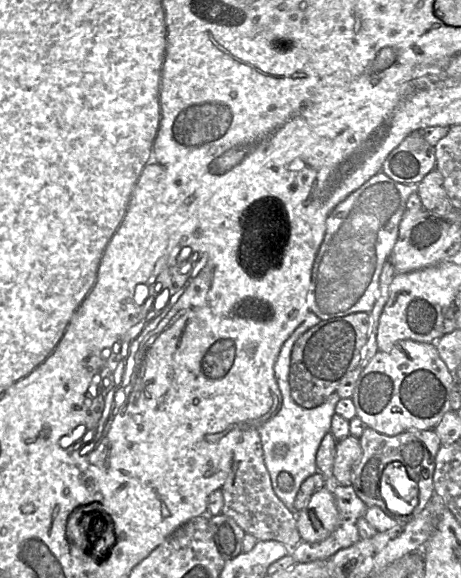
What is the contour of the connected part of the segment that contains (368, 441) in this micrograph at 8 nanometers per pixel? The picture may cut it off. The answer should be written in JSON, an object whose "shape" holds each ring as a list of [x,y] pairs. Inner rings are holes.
{"shape":[[[366,427],[359,438],[359,443],[362,454],[351,476],[351,486],[358,498],[365,503],[367,507],[375,506],[383,510],[387,515],[389,513],[398,523],[412,520],[427,506],[431,497],[435,494],[433,474],[436,467],[436,456],[442,446],[435,430],[412,430],[400,433],[396,436],[386,436]],[[391,462],[400,462],[405,466],[410,466],[411,469],[417,470],[419,474],[419,481],[415,479],[419,488],[418,503],[410,515],[395,516],[394,513],[386,507],[381,497],[379,490],[380,477],[385,467]]]}

